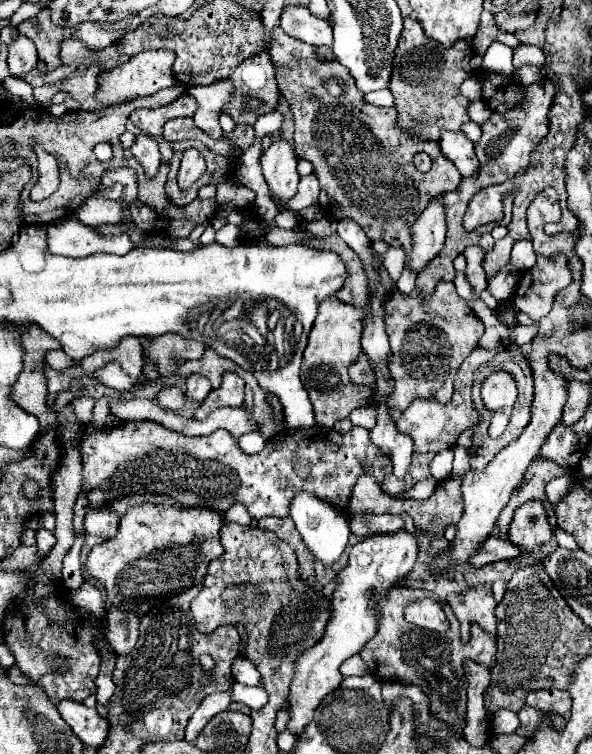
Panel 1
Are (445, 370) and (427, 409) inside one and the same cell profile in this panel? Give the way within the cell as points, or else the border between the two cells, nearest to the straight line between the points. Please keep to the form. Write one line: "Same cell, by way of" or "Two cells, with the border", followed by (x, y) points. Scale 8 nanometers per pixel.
Two cells, with the border (408, 408), (417, 399), (435, 400), (443, 405), (449, 404), (453, 398), (456, 372), (461, 368), (463, 362)

